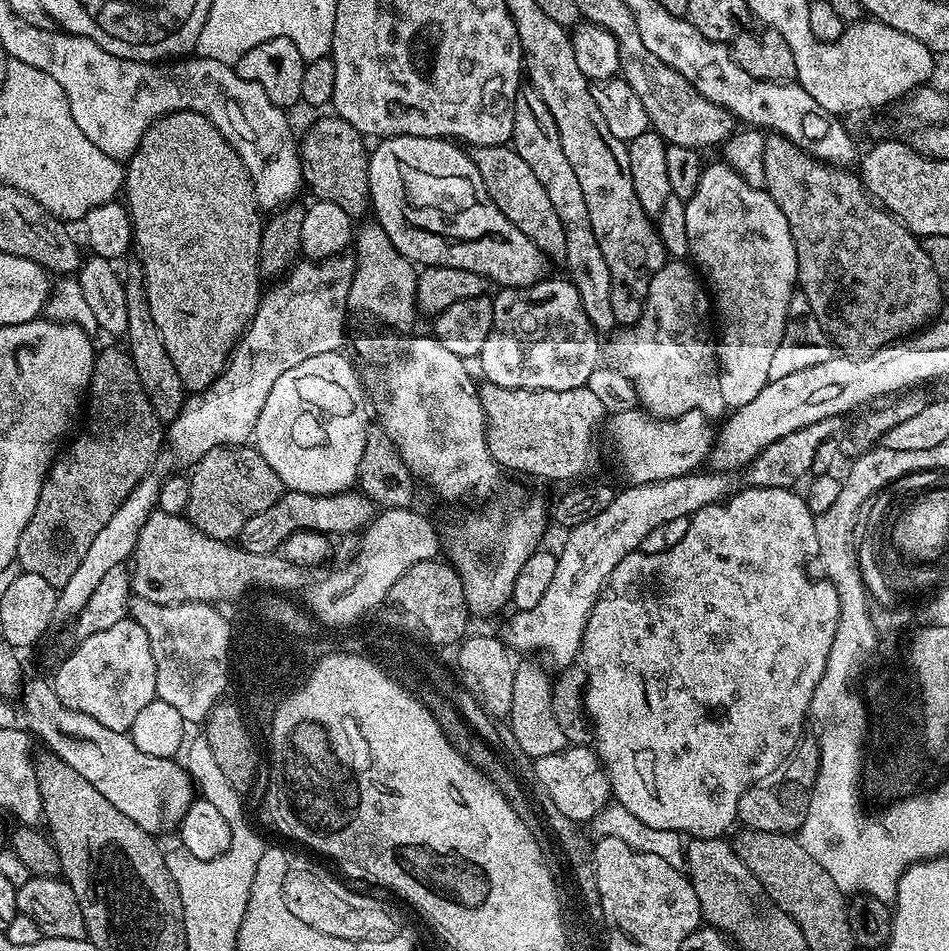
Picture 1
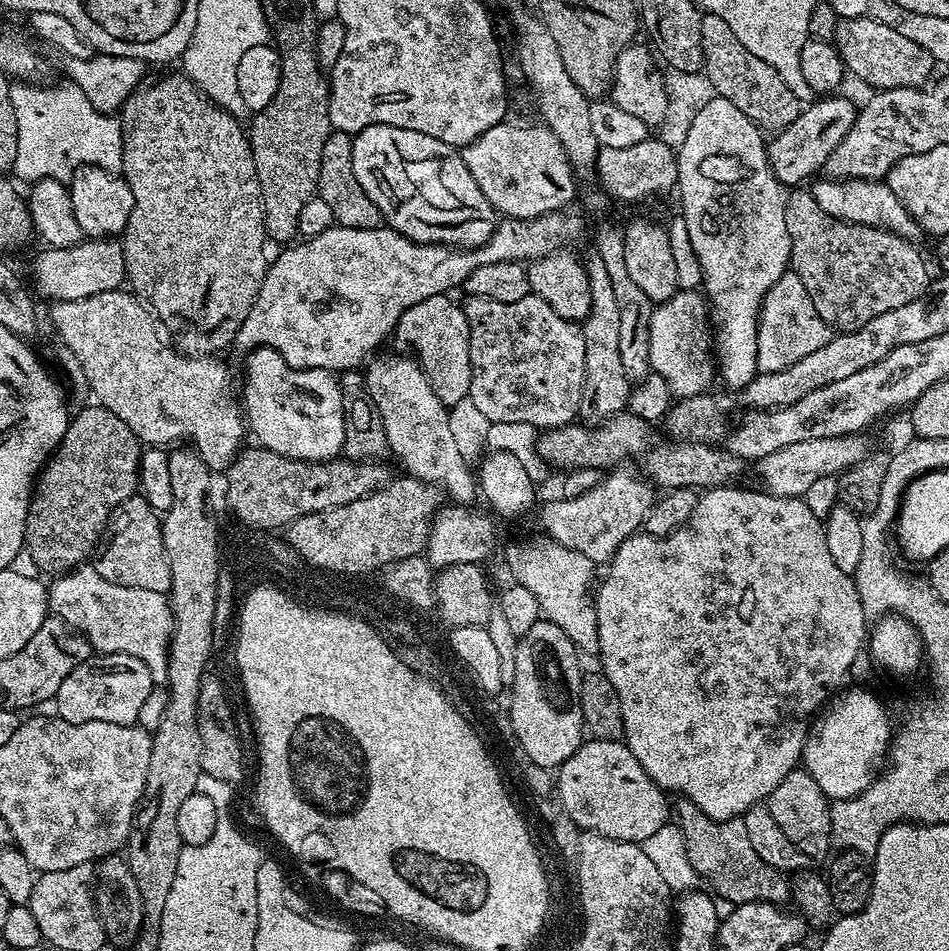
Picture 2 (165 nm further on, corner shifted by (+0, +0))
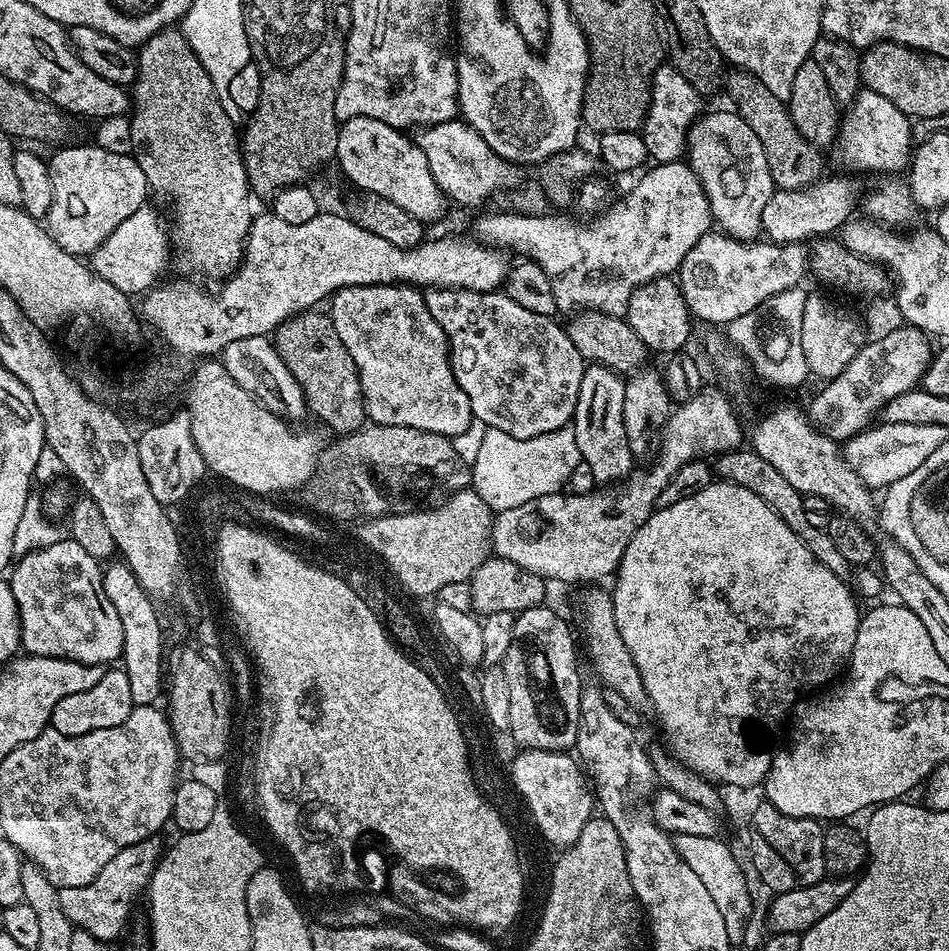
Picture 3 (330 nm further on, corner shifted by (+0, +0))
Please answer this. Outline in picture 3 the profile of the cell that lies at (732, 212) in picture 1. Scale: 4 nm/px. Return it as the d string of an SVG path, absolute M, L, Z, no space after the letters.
M732 110L701 115L688 129L686 162L706 190L715 227L733 240L755 241L761 235L762 210L770 202L774 185L762 142L754 130Z

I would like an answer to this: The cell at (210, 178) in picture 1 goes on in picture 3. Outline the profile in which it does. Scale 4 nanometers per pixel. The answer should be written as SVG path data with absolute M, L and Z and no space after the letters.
M179 27L163 28L145 44L139 45L136 83L130 88L131 116L132 121L128 124L131 155L136 157L138 166L142 166L149 189L172 203L170 244L175 255L177 252L181 262L200 276L231 276L244 259L244 243L248 240L254 215L253 197L244 169L242 140L238 128L232 125L233 117L214 90L214 82L210 82L210 74L206 74L206 66L198 62L198 54L190 50L190 42L186 42Z

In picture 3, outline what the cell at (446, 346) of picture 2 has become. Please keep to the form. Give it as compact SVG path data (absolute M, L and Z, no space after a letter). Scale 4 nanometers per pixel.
M371 284L346 286L330 297L332 325L342 338L342 346L350 350L362 386L365 417L382 426L414 426L414 430L430 430L453 438L462 434L474 421L470 398L460 389L452 373L448 339L434 322L434 314L426 310L424 292L406 284Z

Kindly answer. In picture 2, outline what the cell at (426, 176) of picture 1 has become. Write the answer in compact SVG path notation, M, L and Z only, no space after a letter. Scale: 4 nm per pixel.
M366 126L352 136L354 178L378 206L387 227L419 244L447 244L474 249L494 234L498 213L466 170L463 155L452 145L398 126Z

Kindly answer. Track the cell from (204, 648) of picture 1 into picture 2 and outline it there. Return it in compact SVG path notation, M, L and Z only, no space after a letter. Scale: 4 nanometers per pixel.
M92 566L74 568L70 572L57 575L53 580L56 581L47 585L48 607L68 625L69 629L86 638L97 653L121 652L146 662L152 675L153 685L167 685L168 641L172 638L172 606L167 595L131 586L114 585L102 578L98 570Z

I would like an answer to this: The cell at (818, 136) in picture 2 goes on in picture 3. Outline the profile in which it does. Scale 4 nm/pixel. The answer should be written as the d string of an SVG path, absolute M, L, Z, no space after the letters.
M861 87L859 94L843 113L840 131L830 145L832 160L840 170L854 168L858 172L880 172L876 174L903 173L912 162L912 124L910 117L902 114L894 102L882 98L882 94L874 94L874 90Z

